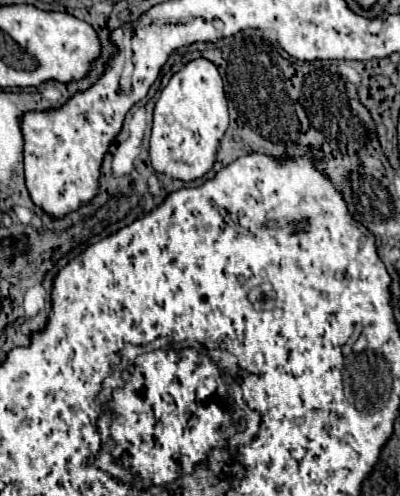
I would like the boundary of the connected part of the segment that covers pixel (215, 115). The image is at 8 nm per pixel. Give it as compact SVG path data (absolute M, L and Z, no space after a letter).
M204 57L188 61L172 75L154 107L154 127L150 137L150 161L158 173L172 179L200 179L216 159L218 141L228 129L228 101L216 65Z

